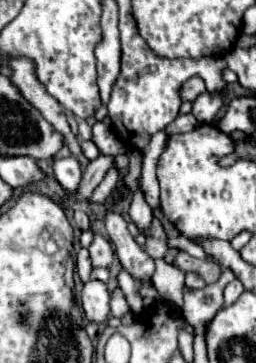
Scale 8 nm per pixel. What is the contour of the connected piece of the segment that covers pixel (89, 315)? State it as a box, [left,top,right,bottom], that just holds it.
[82,281,110,325]

